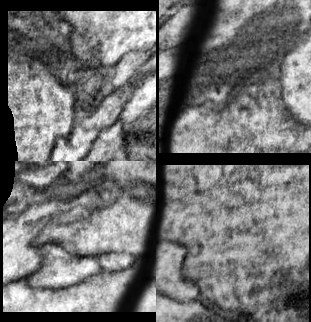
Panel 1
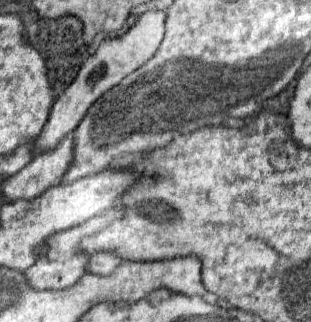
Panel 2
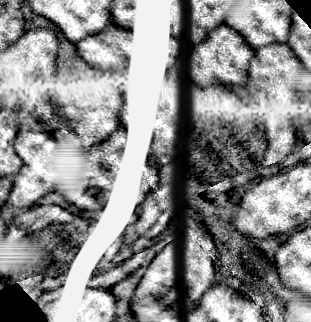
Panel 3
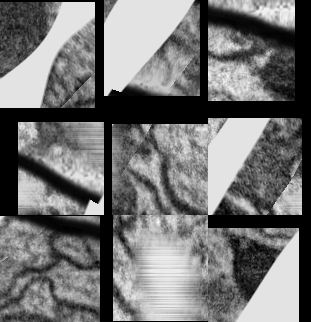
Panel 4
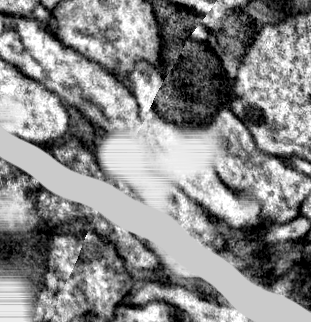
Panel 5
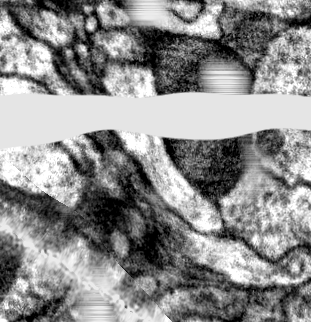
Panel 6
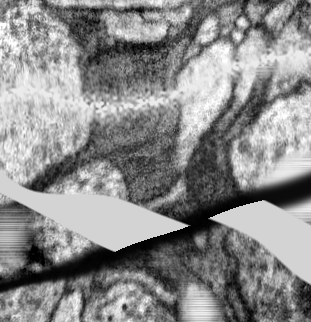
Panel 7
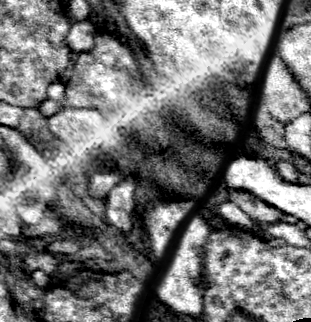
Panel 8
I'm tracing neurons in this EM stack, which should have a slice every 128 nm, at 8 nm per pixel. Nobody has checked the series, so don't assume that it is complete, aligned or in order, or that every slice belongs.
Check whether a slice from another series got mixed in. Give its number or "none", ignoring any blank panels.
3

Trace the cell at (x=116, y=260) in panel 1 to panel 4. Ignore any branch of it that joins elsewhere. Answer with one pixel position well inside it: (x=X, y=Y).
(x=67, y=243)

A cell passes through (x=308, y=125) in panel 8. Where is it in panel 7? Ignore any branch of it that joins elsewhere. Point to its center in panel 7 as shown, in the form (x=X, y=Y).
(x=186, y=13)

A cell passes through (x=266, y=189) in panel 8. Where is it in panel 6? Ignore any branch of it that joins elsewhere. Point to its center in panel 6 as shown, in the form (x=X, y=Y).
(x=131, y=87)

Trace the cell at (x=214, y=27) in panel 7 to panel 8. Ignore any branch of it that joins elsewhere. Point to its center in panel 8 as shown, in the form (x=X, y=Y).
(x=287, y=172)

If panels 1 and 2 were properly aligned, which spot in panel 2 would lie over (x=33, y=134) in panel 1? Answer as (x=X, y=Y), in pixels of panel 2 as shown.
(x=1, y=118)

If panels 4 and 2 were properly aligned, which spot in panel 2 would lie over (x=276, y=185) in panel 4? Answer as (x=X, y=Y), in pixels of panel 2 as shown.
(x=58, y=43)

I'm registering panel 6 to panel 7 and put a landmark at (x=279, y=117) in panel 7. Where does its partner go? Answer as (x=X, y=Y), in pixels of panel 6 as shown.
(x=72, y=160)

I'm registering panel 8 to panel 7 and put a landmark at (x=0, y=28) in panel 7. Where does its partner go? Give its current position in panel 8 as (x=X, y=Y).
(x=261, y=3)

